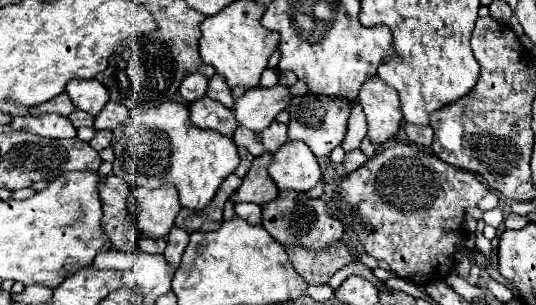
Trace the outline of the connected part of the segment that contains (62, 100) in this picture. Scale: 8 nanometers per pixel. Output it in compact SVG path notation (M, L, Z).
M66 92L58 94L56 98L52 98L50 102L44 102L40 106L34 106L30 108L30 114L32 116L40 116L40 114L48 114L48 112L54 112L54 114L60 114L60 116L68 116L72 110L76 110L68 98Z

